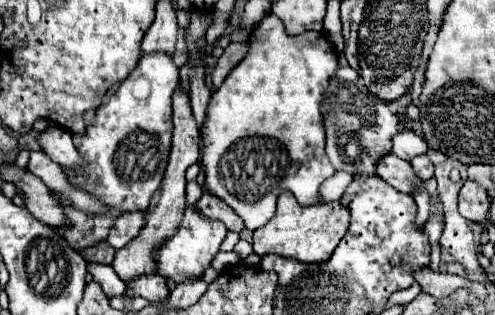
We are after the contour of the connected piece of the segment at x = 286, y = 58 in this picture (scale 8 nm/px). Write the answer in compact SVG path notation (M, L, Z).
M265 16L249 36L247 56L231 70L207 108L207 122L201 130L205 186L209 192L225 200L243 220L245 228L257 230L267 224L275 212L277 196L289 190L301 206L321 204L319 188L335 174L335 168L325 156L325 126L321 104L329 88L329 80L337 72L337 54L325 34L303 32L297 36L285 34L277 16Z

